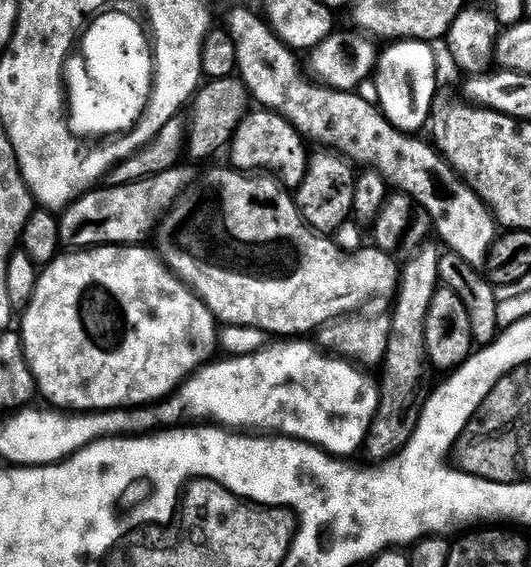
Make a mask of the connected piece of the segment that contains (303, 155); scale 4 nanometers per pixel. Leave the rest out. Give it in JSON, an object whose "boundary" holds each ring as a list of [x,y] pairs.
{"boundary":[[[253,109],[246,113],[230,143],[231,165],[241,172],[267,172],[275,176],[285,187],[302,184],[308,171],[310,150],[304,147],[305,135],[273,110]]]}

